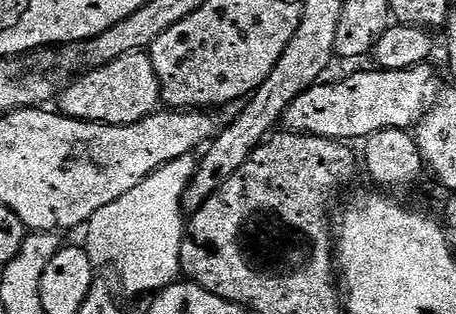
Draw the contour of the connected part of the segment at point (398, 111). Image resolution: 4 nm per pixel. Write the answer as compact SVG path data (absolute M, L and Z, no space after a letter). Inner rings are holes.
M422 64L406 70L372 68L349 74L342 82L322 80L285 110L284 129L295 134L315 134L338 140L364 140L383 128L409 130L416 127L439 93L437 74L431 67Z

